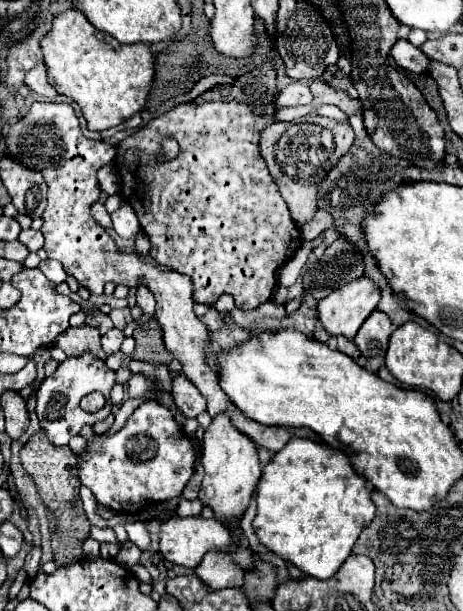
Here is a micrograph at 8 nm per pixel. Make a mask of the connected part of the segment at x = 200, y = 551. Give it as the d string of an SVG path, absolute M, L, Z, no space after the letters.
M169 518L161 526L161 542L159 542L160 554L169 562L195 568L203 560L203 556L211 550L227 550L235 562L239 562L241 568L247 568L247 558L251 558L251 552L243 546L237 546L231 542L231 534L227 532L227 526L217 520L205 520L205 518Z

